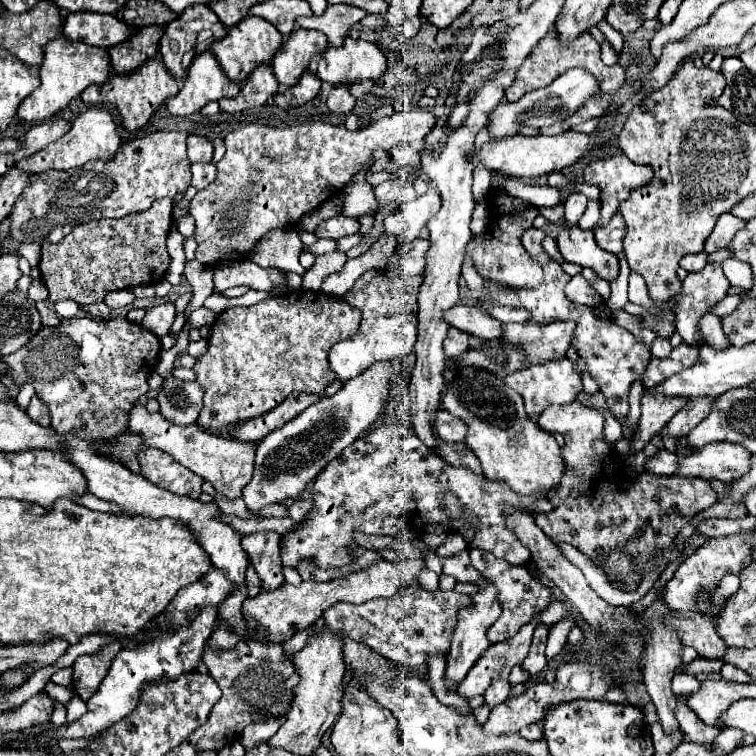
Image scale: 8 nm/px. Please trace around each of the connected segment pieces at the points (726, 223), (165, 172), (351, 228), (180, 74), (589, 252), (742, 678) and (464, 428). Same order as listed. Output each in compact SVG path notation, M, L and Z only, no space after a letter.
M724 213L724 215L718 219L718 223L716 223L716 227L714 227L714 231L712 231L712 235L708 237L704 251L706 251L706 253L714 253L714 251L718 251L718 249L726 249L726 247L730 245L730 241L734 239L734 235L736 235L740 229L744 229L744 225L746 225L746 221L734 217L732 213Z
M158 131L152 135L146 135L142 139L134 139L130 143L124 143L118 153L110 161L90 161L90 165L82 169L72 169L70 173L42 173L32 175L30 185L24 189L24 193L14 203L14 209L10 213L10 237L16 243L58 243L74 225L90 223L94 219L120 219L130 213L146 211L156 199L160 197L174 197L178 191L186 193L186 187L190 185L190 161L186 157L186 137L188 133L180 131Z
M338 215L338 217L334 217L334 219L322 221L322 223L316 227L314 235L316 235L318 239L340 239L340 237L344 237L344 235L356 233L358 227L360 227L358 219L352 219L352 217L346 217L346 215Z
M192 5L180 17L176 17L176 21L166 25L160 41L160 53L164 67L176 79L186 77L188 69L184 67L182 59L188 51L194 49L196 37L204 29L212 31L212 41L218 41L226 35L226 27L218 21L216 13L212 13L208 5Z
M564 225L558 235L558 247L568 263L588 267L606 281L614 281L618 277L620 271L618 257L600 249L594 241L592 231L582 231L578 227L568 229Z
M724 663L724 667L722 667L720 673L728 681L740 681L740 683L748 683L750 681L748 673L742 673L742 669L738 669L736 665L730 665L730 663Z
M440 409L440 411L436 413L434 435L440 437L442 441L454 441L454 443L460 443L460 441L464 441L466 433L468 433L468 425L466 425L462 419L450 415L450 413L444 411L444 409Z

